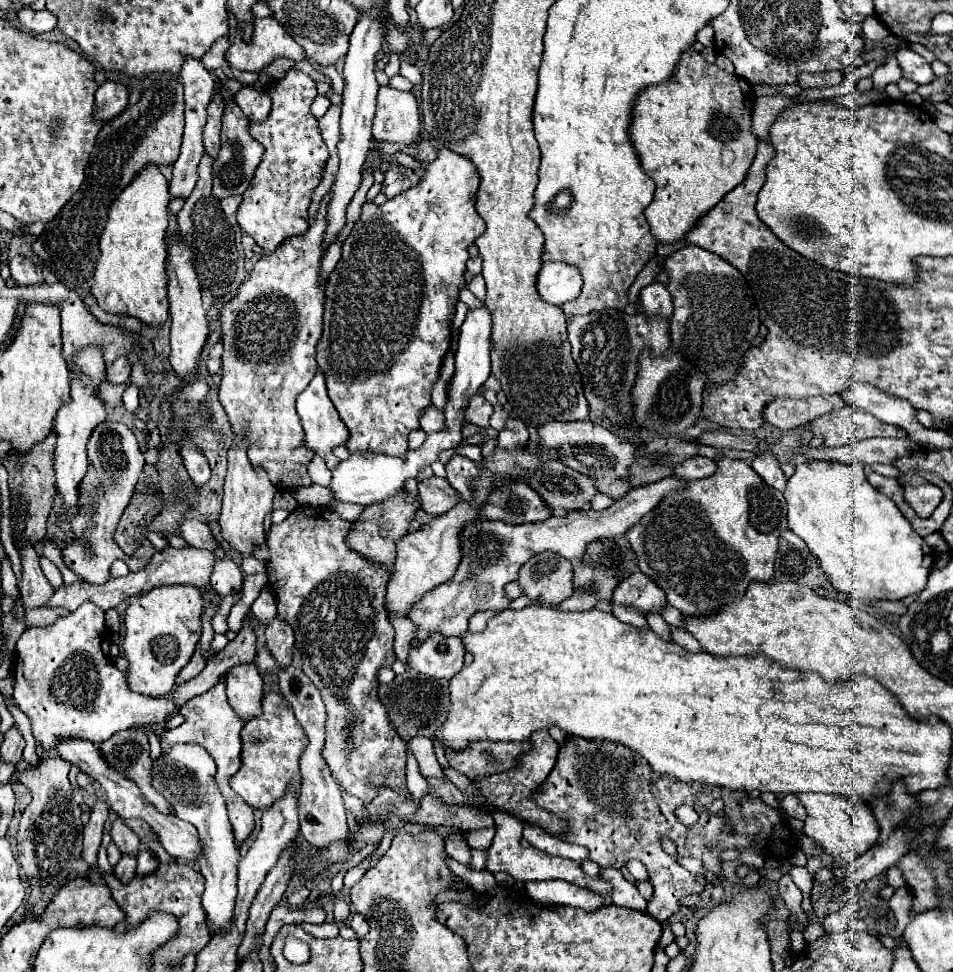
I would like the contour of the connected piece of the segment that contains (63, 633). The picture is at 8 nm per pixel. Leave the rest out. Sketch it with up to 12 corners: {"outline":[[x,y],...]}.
{"outline":[[84,601],[16,643],[14,701],[44,755],[162,721]]}

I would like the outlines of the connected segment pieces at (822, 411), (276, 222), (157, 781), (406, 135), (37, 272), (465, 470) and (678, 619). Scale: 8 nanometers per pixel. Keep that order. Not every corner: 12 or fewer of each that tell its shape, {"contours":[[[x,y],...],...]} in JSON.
{"contours":[[[840,395],[776,397],[764,421],[786,431],[840,407]],[[290,69],[250,123],[266,153],[236,219],[262,249],[308,229],[330,153]],[[196,743],[152,763],[152,785],[204,849],[210,935],[234,921],[240,861],[216,763]],[[380,87],[372,137],[408,147],[420,141],[416,97]],[[10,259],[10,273],[20,287],[44,283],[42,269],[30,259]],[[454,455],[448,461],[448,483],[474,501],[470,483],[482,467],[468,457]],[[670,607],[662,611],[662,617],[672,627],[686,627],[682,613]]]}

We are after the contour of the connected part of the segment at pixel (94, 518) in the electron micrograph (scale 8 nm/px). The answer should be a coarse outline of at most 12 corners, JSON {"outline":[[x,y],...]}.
{"outline":[[124,423],[88,441],[76,533],[62,555],[88,583],[124,559],[112,533],[144,455]]}

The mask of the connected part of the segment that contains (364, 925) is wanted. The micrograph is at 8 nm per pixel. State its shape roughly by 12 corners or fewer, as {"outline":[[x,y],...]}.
{"outline":[[354,915],[350,927],[358,939],[368,933],[366,917]]}

